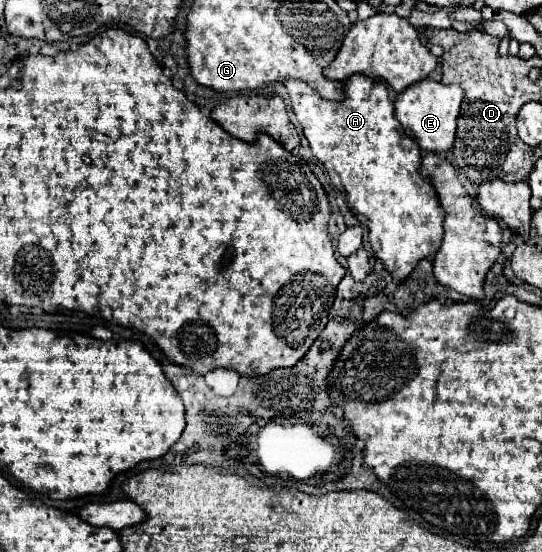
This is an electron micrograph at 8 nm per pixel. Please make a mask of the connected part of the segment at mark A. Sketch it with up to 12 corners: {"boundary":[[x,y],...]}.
{"boundary":[[287,79],[313,155],[395,279],[433,257],[445,213],[389,87],[343,101]]}

